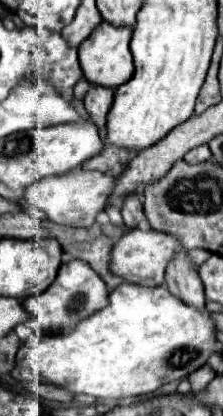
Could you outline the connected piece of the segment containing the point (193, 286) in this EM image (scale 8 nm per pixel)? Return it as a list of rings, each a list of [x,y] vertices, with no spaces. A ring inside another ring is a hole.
[[[177,256],[177,260],[169,264],[169,272],[165,280],[167,280],[167,290],[175,298],[197,310],[205,310],[203,284],[199,274],[193,272],[193,266],[189,264],[189,256]]]

